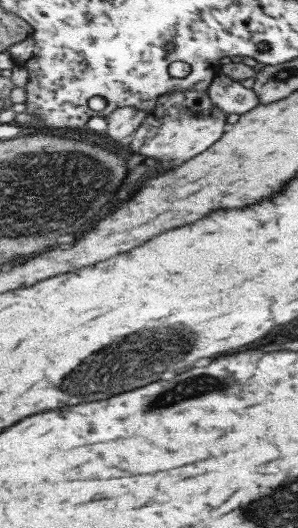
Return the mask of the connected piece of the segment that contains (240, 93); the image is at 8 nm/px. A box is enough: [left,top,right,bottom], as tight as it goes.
[206,71,258,116]

